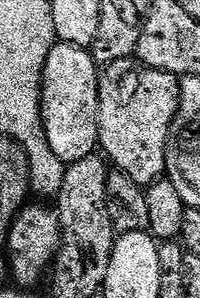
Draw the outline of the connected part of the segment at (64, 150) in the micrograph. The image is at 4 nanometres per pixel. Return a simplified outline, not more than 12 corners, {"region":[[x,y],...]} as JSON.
{"region":[[52,47],[42,129],[59,162],[99,148],[100,66]]}

